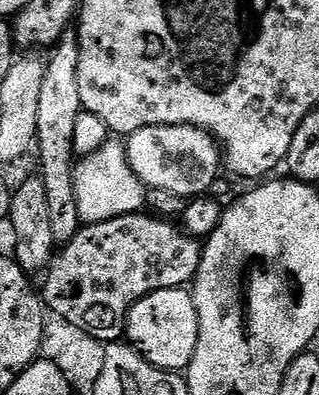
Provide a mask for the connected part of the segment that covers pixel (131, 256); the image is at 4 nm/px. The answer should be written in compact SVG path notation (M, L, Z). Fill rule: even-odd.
M147 212L117 216L113 220L80 226L77 236L70 238L52 257L42 275L41 298L46 309L84 329L98 341L106 344L118 343L124 337L123 325L134 302L158 290L177 290L195 281L203 246L200 239L191 237L176 223L175 226L171 222L162 222L159 218L150 218Z

